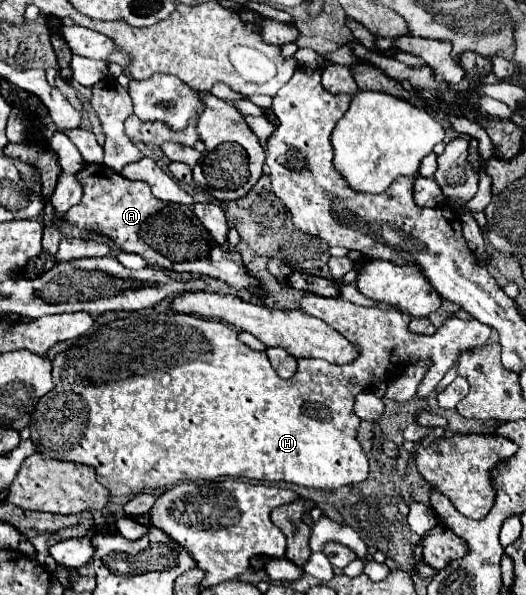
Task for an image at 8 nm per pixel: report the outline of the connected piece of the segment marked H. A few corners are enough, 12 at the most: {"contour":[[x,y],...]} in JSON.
{"contour":[[311,293],[358,361],[152,313],[56,355],[32,441],[112,497],[362,483],[356,393],[492,328]]}

